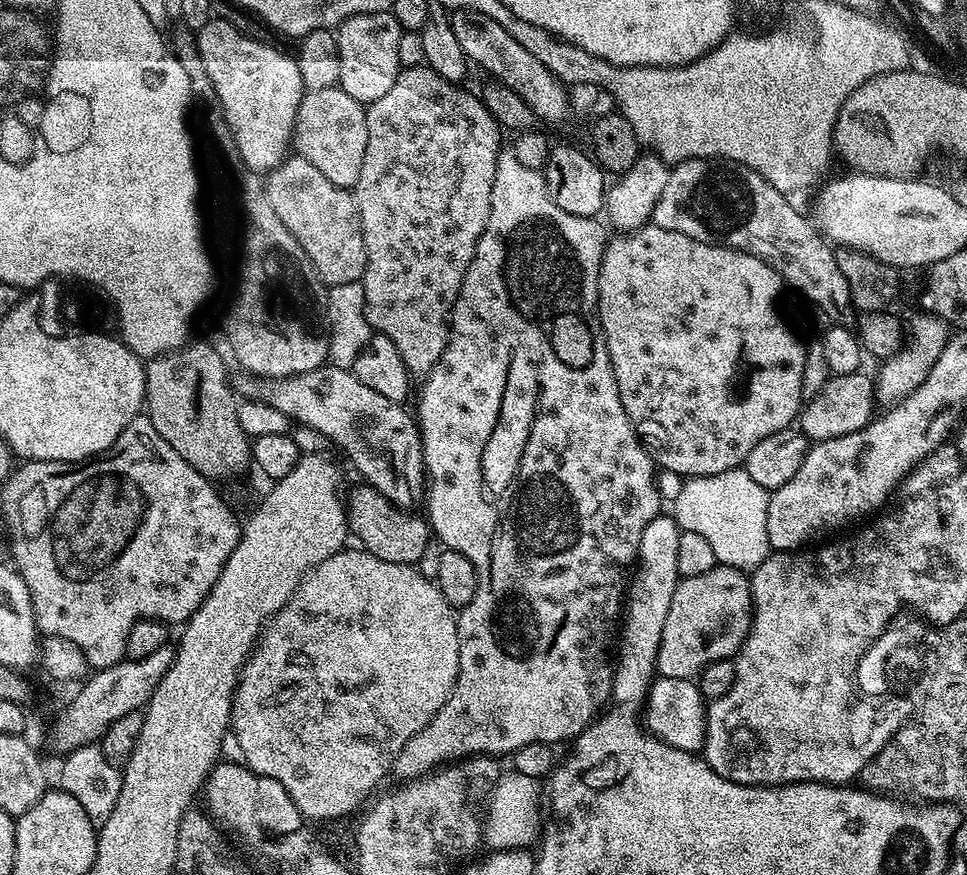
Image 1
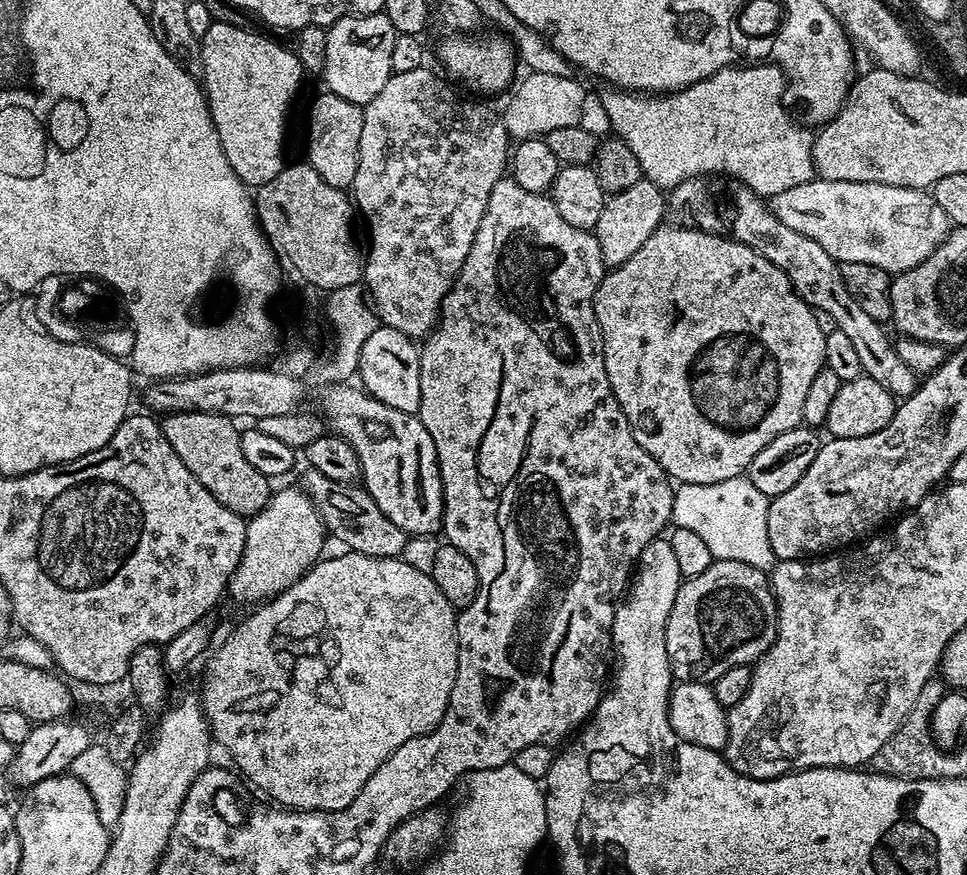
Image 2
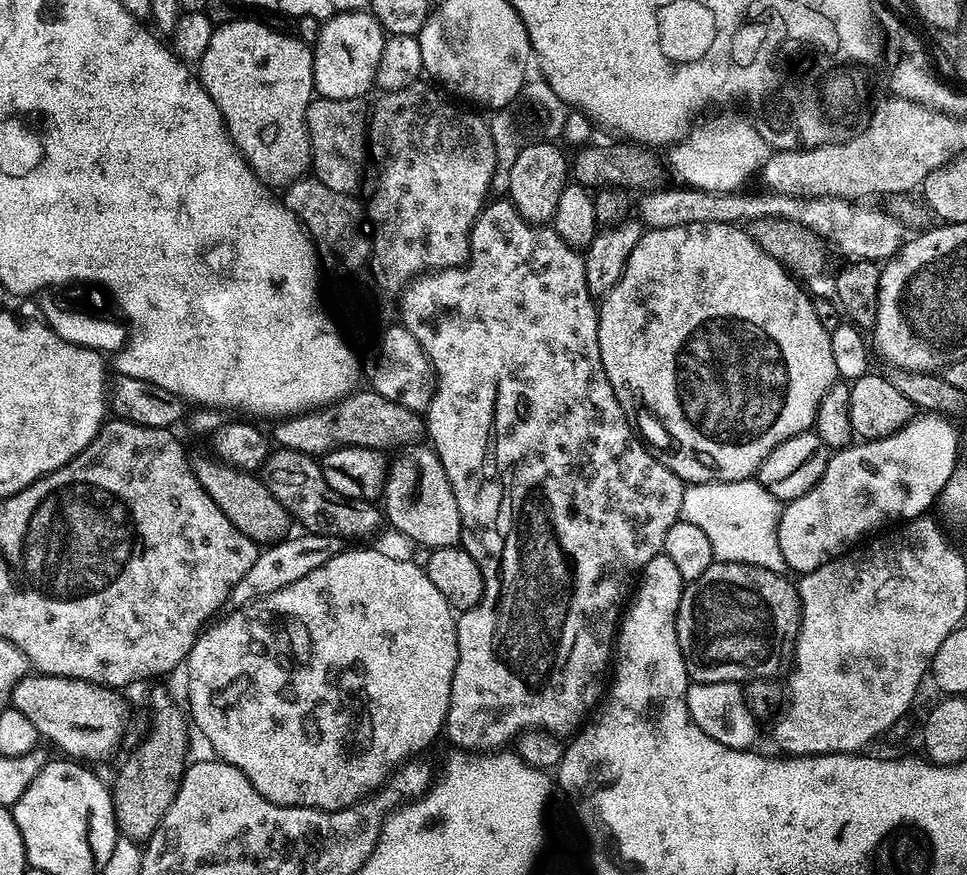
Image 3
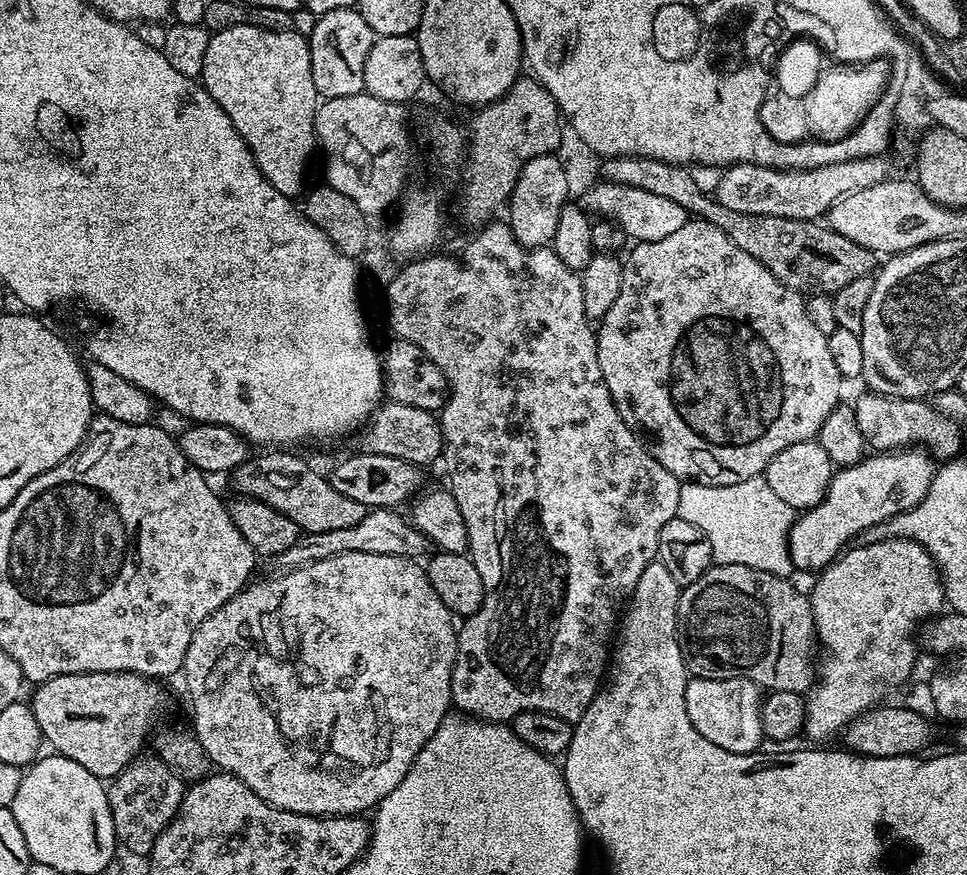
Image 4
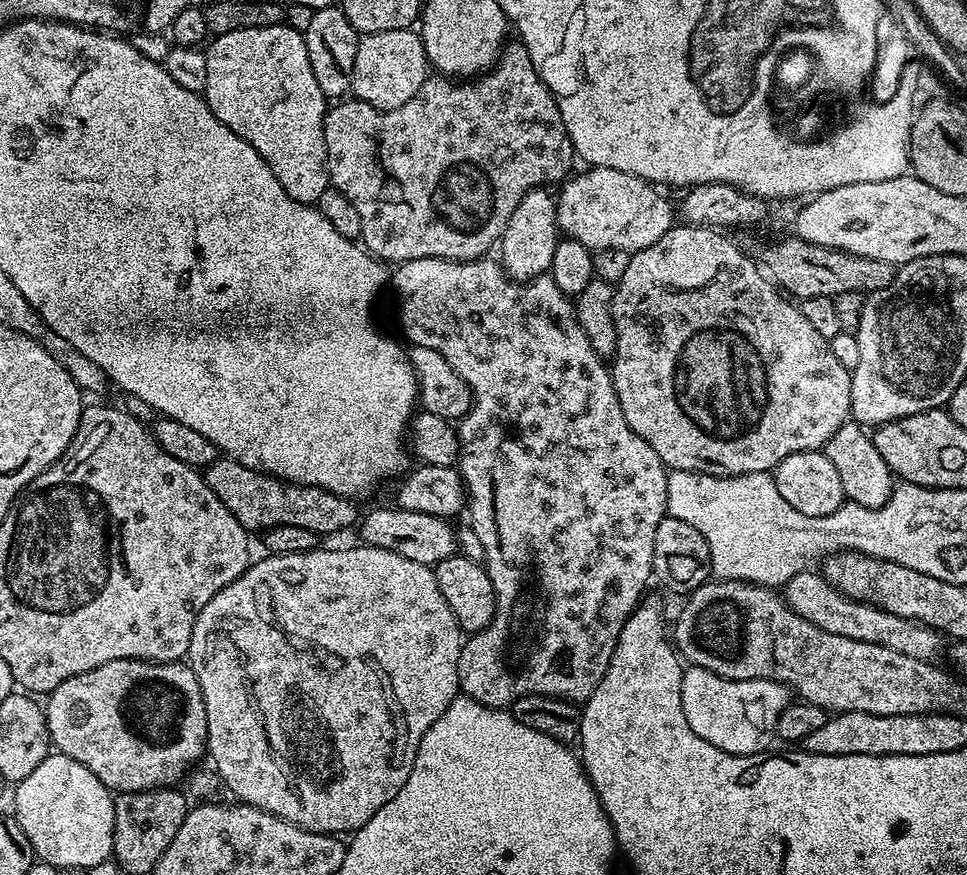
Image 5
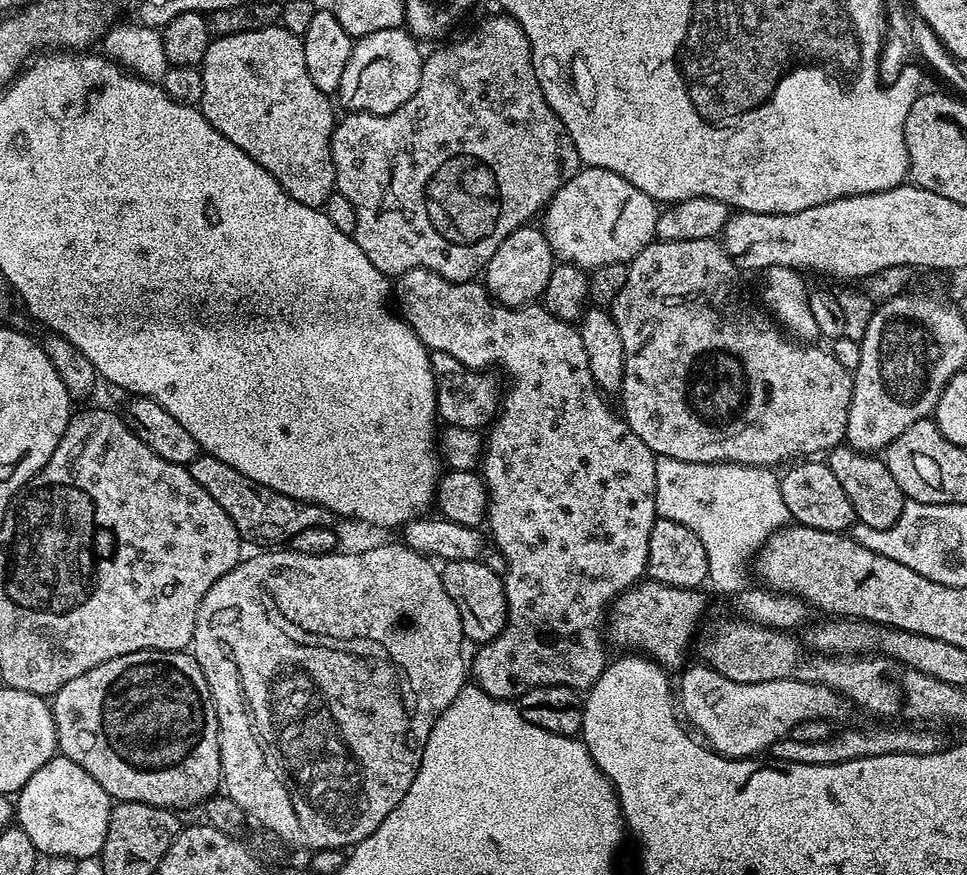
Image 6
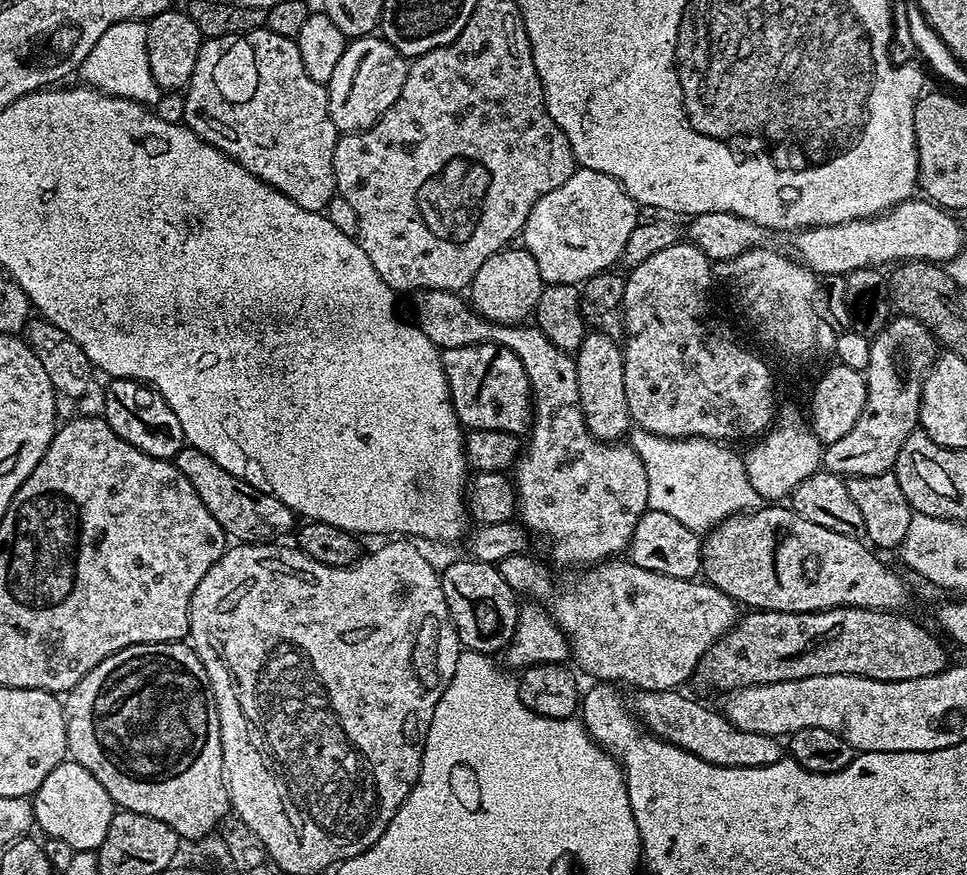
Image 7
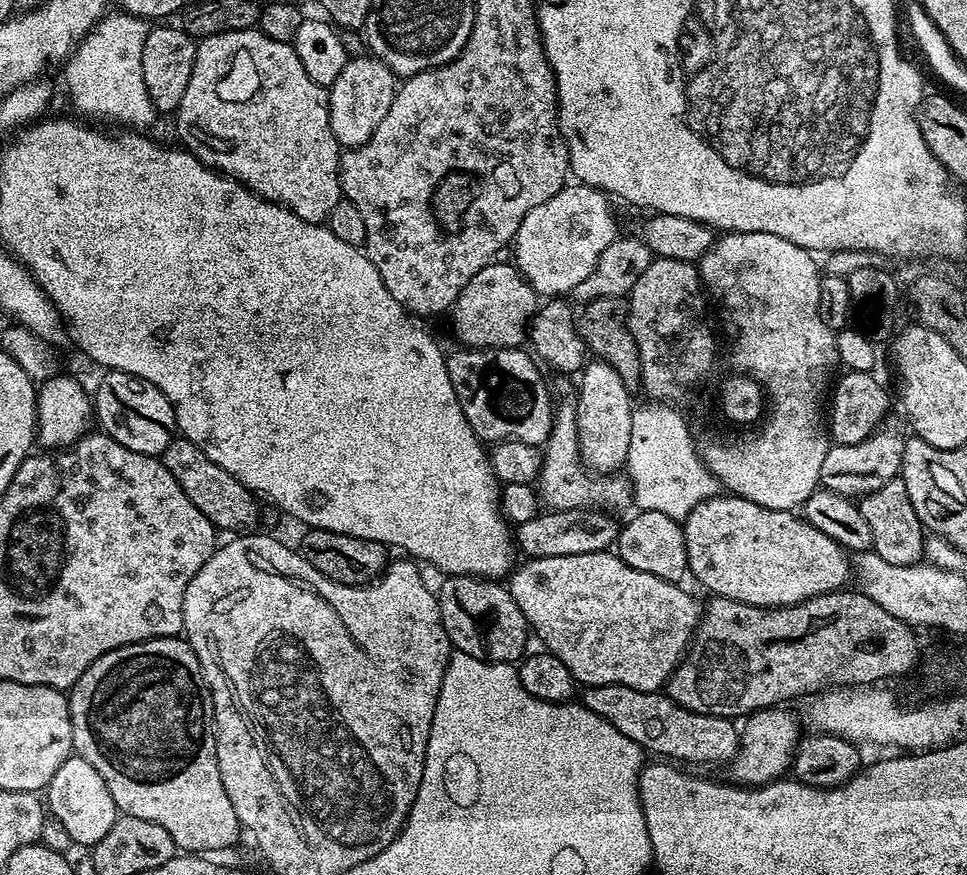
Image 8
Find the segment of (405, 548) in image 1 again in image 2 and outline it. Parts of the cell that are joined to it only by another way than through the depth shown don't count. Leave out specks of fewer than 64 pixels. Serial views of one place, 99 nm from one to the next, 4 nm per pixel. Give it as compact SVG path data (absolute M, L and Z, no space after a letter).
M309 467L304 476L302 491L312 500L313 506L322 518L327 535L344 543L343 547L350 552L361 552L367 556L386 558L387 556L399 557L400 552L410 543L407 532L403 532L370 498L370 494L363 487L353 484L339 484L320 474L318 470Z

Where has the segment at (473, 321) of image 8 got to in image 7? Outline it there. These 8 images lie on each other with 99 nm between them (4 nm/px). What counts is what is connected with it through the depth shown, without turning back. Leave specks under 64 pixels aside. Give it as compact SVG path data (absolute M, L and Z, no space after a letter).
M517 247L517 252L505 250L496 252L474 274L470 285L470 303L480 315L496 324L519 324L527 321L536 311L536 303L546 286L540 276L538 264L527 248Z

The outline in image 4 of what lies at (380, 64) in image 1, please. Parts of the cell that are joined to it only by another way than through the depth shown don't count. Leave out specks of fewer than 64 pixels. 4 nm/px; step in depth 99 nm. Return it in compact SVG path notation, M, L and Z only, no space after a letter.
M355 7L319 13L314 34L308 37L310 66L317 97L324 100L346 98L350 94L365 91L363 70L366 69L366 58L376 39L376 33L370 30L370 26L366 26L366 18L362 18Z

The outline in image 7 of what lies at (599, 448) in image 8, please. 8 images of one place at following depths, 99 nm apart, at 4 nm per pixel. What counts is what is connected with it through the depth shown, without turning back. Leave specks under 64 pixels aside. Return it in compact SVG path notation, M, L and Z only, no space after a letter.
M592 330L585 335L582 346L574 353L574 359L578 374L580 405L584 411L590 434L595 440L623 441L629 435L634 421L626 402L624 353L621 345L606 334Z

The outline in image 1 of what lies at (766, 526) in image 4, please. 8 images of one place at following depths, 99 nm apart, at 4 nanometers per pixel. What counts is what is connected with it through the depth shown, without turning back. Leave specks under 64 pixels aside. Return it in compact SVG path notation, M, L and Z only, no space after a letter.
M743 467L722 474L693 476L685 479L676 492L670 514L681 532L693 532L706 538L714 549L717 564L754 570L770 555L766 534L766 510L769 489L758 486Z

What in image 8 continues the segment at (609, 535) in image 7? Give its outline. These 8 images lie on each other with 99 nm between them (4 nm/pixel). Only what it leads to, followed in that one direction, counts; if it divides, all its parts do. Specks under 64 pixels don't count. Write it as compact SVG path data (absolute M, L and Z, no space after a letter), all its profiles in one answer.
M571 399L555 405L552 429L542 445L544 461L538 477L538 496L549 509L578 510L590 508L609 514L620 514L623 508L632 508L632 481L624 474L597 474L580 461L576 406Z

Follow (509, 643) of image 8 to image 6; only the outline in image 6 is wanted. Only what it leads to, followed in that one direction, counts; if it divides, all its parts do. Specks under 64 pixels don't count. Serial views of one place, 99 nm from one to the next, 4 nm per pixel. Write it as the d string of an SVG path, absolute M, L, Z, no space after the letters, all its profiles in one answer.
M483 559L449 560L440 573L446 586L446 594L458 606L458 618L462 622L465 641L479 646L488 643L501 632L508 617L508 599L504 593L504 581L501 573L490 570Z

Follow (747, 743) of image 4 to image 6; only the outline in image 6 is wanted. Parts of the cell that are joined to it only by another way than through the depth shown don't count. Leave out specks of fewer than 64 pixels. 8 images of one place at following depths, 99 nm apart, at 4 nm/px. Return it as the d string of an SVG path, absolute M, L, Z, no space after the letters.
M707 666L699 667L683 669L680 684L678 680L678 704L686 720L688 715L687 723L693 729L696 727L695 731L707 741L712 751L721 756L755 757L763 748L765 751L777 740L785 739L795 724L806 720L836 720L846 707L840 693L822 684L811 684L806 680L747 684L734 682Z

